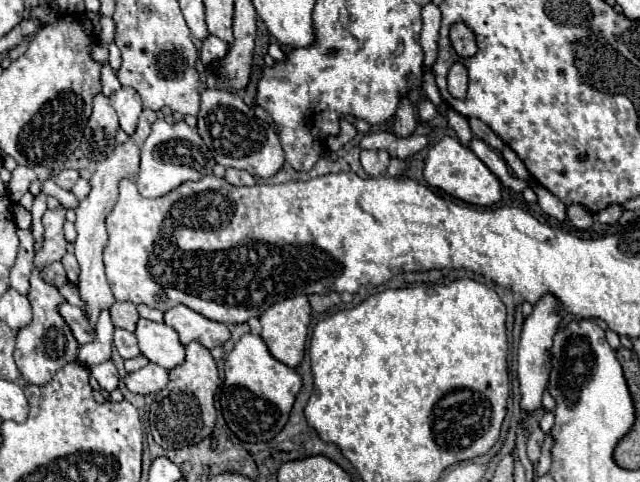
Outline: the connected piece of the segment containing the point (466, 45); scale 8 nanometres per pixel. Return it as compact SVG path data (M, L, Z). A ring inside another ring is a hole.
M455 24L451 28L451 42L453 48L459 56L469 58L477 52L477 44L475 44L475 34L465 26L465 24Z

